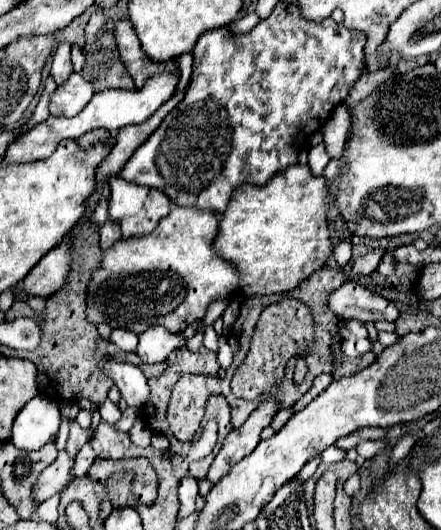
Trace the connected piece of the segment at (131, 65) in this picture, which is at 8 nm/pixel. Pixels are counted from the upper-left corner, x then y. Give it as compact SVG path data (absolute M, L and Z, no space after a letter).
M128 18L118 20L114 24L114 38L116 38L116 46L118 46L118 52L120 52L120 58L122 58L124 66L126 66L126 70L130 72L130 76L134 78L136 88L142 88L144 82L150 76L158 74L158 72L176 72L176 64L174 62L158 64L158 62L152 62L144 54L144 50L140 48L138 36L132 30L132 24L130 24Z

